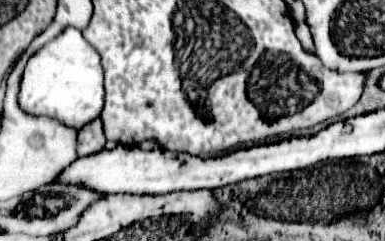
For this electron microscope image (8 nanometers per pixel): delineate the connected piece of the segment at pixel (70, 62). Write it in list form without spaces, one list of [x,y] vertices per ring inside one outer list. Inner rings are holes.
[[[66,28],[58,38],[48,42],[28,60],[18,98],[24,112],[36,116],[48,114],[62,124],[80,130],[102,112],[104,72],[100,66],[100,54],[84,40],[82,32]],[[44,100],[48,100],[48,104]]]

